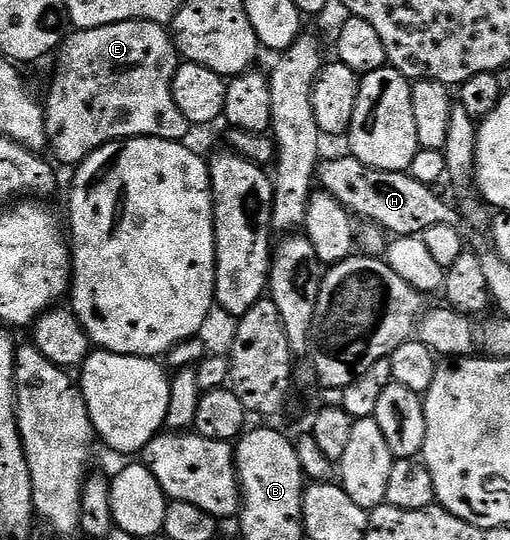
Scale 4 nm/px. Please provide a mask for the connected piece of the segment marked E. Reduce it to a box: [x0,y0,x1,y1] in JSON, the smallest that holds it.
[43,21,189,167]

